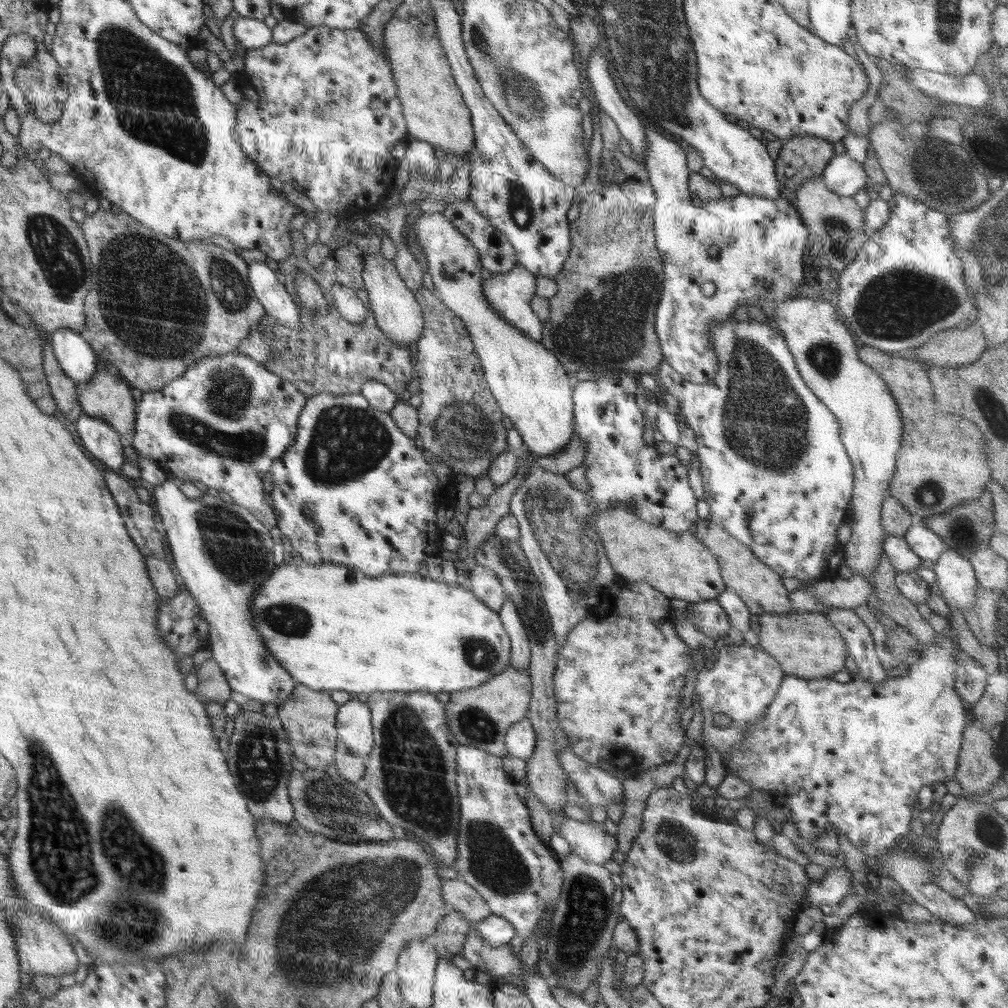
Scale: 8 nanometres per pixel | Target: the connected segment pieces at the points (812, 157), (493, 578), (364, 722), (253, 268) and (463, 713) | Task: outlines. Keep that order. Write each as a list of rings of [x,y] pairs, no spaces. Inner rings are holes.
[[[798,135],[783,140],[775,170],[780,188],[796,192],[810,178],[822,176],[834,157],[832,143],[814,135]]]
[[[476,565],[470,572],[470,591],[488,608],[499,611],[507,596],[494,571]]]
[[[354,697],[353,700],[339,706],[335,723],[338,742],[344,743],[352,754],[368,760],[374,746],[368,706]]]
[[[253,262],[248,266],[248,282],[255,292],[255,298],[264,311],[274,320],[299,335],[304,334],[300,326],[300,308],[280,283],[279,275],[265,262]]]
[[[512,666],[480,687],[451,692],[445,704],[450,732],[460,745],[478,747],[502,758],[509,756],[504,744],[506,731],[510,725],[528,718],[531,694],[528,672],[518,673]]]

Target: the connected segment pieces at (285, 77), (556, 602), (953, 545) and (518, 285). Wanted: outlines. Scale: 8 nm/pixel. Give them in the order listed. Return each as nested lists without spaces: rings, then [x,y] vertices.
[[[362,25],[355,29],[338,29],[327,26],[309,27],[296,37],[294,40],[286,44],[266,44],[262,48],[247,49],[244,66],[245,69],[239,76],[241,79],[241,89],[245,97],[241,105],[238,105],[238,114],[236,114],[236,139],[242,147],[242,151],[254,160],[254,163],[270,178],[278,178],[282,183],[294,182],[301,189],[309,201],[311,201],[318,209],[328,210],[328,212],[339,216],[347,217],[349,215],[370,215],[376,211],[383,209],[383,201],[388,199],[394,190],[394,180],[396,170],[399,165],[392,155],[394,146],[402,140],[404,136],[408,136],[406,130],[406,121],[402,116],[402,103],[398,99],[396,92],[396,81],[392,75],[392,67],[386,54],[386,46],[382,49],[376,49],[366,33],[362,31]]]
[[[536,457],[532,459],[532,465],[528,467],[526,477],[520,481],[520,485],[510,499],[510,512],[517,518],[519,524],[518,541],[520,548],[528,559],[532,573],[540,582],[542,599],[546,603],[546,611],[548,611],[548,617],[552,621],[552,631],[554,631],[554,637],[559,643],[559,650],[561,650],[561,645],[565,644],[566,635],[570,629],[577,626],[578,623],[584,622],[586,616],[583,604],[585,599],[584,587],[598,587],[604,590],[604,588],[612,585],[614,579],[618,577],[610,565],[602,539],[598,537],[596,529],[586,526],[586,516],[598,514],[602,507],[601,504],[592,499],[588,490],[580,491],[580,489],[572,487],[565,475],[556,475],[554,472],[540,467]]]
[[[985,491],[976,500],[956,504],[950,510],[946,510],[938,516],[924,518],[923,521],[926,527],[942,538],[946,548],[954,549],[958,553],[962,553],[964,557],[969,557],[970,553],[974,553],[982,543],[989,545],[990,537],[997,533],[993,498],[988,491]]]
[[[514,264],[514,268],[504,274],[495,273],[482,283],[482,297],[490,306],[490,309],[500,318],[504,318],[508,324],[518,328],[524,335],[539,340],[542,338],[541,321],[532,311],[531,301],[536,297],[536,275],[526,270],[522,264]]]

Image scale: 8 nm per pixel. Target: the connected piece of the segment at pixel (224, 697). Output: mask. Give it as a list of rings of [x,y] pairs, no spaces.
[[[212,658],[200,664],[197,669],[198,686],[195,690],[200,702],[220,702],[225,705],[230,702],[232,690],[225,679],[220,666]]]

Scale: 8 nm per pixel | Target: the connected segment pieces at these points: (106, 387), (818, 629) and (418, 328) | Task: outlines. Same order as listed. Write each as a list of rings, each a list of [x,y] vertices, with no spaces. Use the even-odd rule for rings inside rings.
[[[100,368],[98,372],[94,372],[94,376],[88,384],[77,386],[77,392],[83,414],[108,422],[118,432],[124,443],[130,442],[130,436],[134,434],[134,428],[137,424],[137,406],[128,386],[120,378],[114,378],[110,374],[110,370]]]
[[[822,612],[764,613],[760,615],[759,622],[758,646],[779,663],[784,676],[791,675],[808,680],[815,678],[830,679],[835,673],[845,670],[845,657],[848,655],[848,650],[844,637],[832,626],[832,622]]]
[[[381,254],[367,256],[362,270],[362,280],[369,299],[370,313],[374,316],[378,328],[388,340],[394,340],[398,346],[413,346],[421,337],[424,328],[423,313],[415,300],[414,293],[404,284],[394,262]]]

